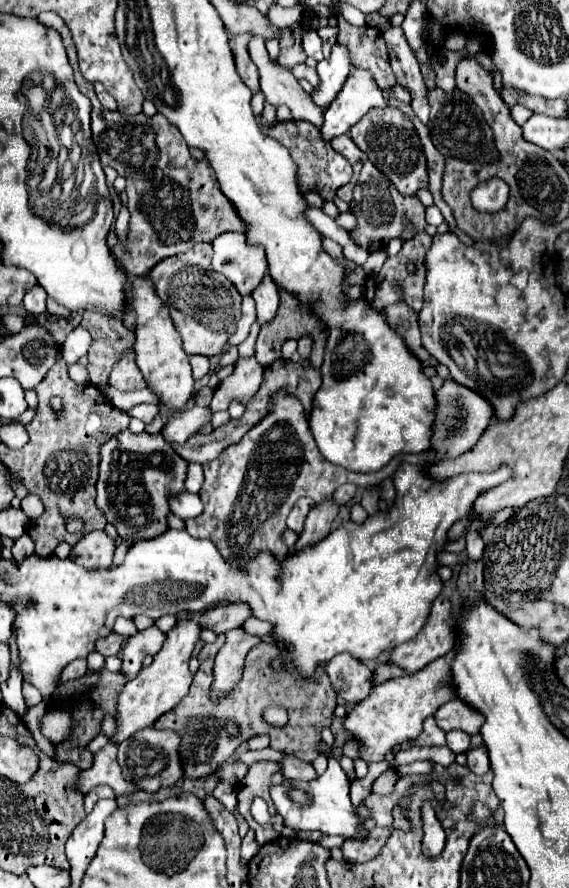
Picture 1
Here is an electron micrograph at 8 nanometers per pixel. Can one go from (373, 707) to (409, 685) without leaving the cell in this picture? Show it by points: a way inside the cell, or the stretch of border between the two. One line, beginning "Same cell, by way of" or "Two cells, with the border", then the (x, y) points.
Same cell, by way of (387, 692)

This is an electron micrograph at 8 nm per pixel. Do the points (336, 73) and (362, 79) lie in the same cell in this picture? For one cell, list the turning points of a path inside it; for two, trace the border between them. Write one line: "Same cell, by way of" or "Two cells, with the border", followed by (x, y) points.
Two cells, with the border (325, 109), (328, 109), (332, 100), (336, 99), (337, 93), (342, 89), (353, 67)

